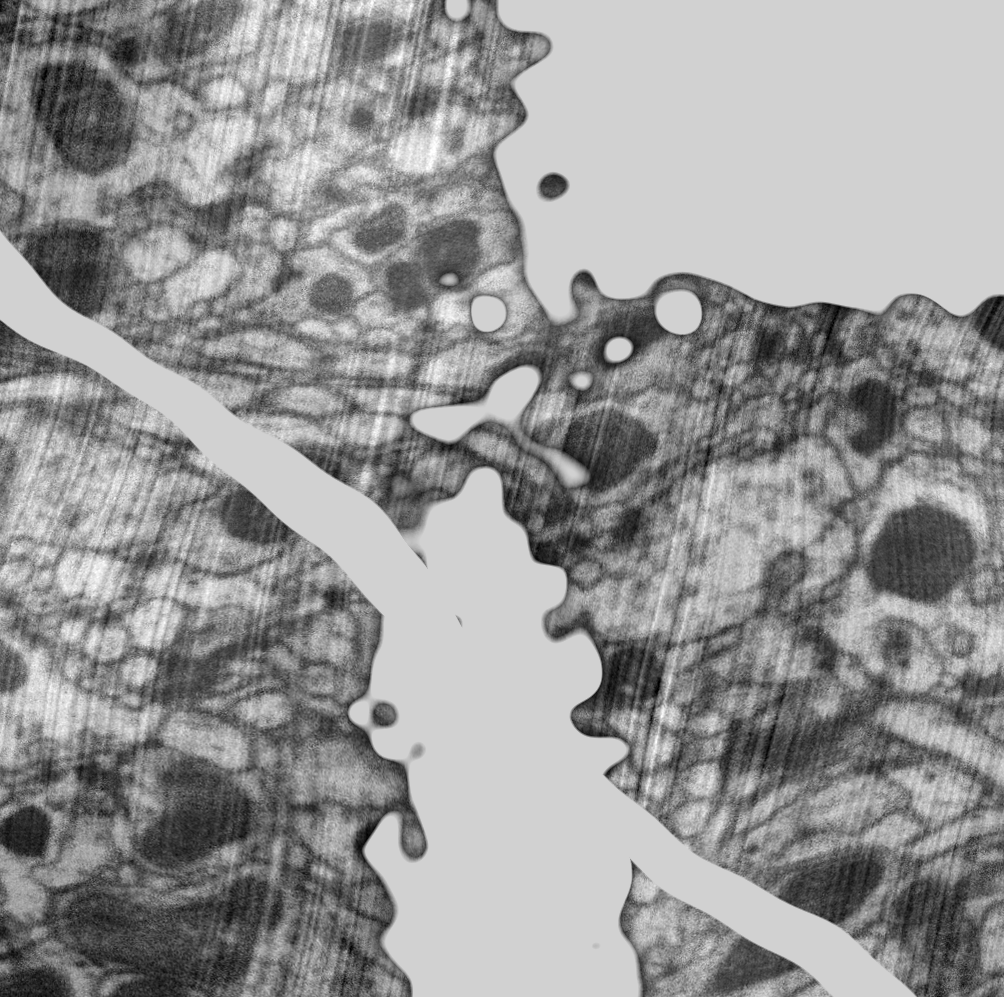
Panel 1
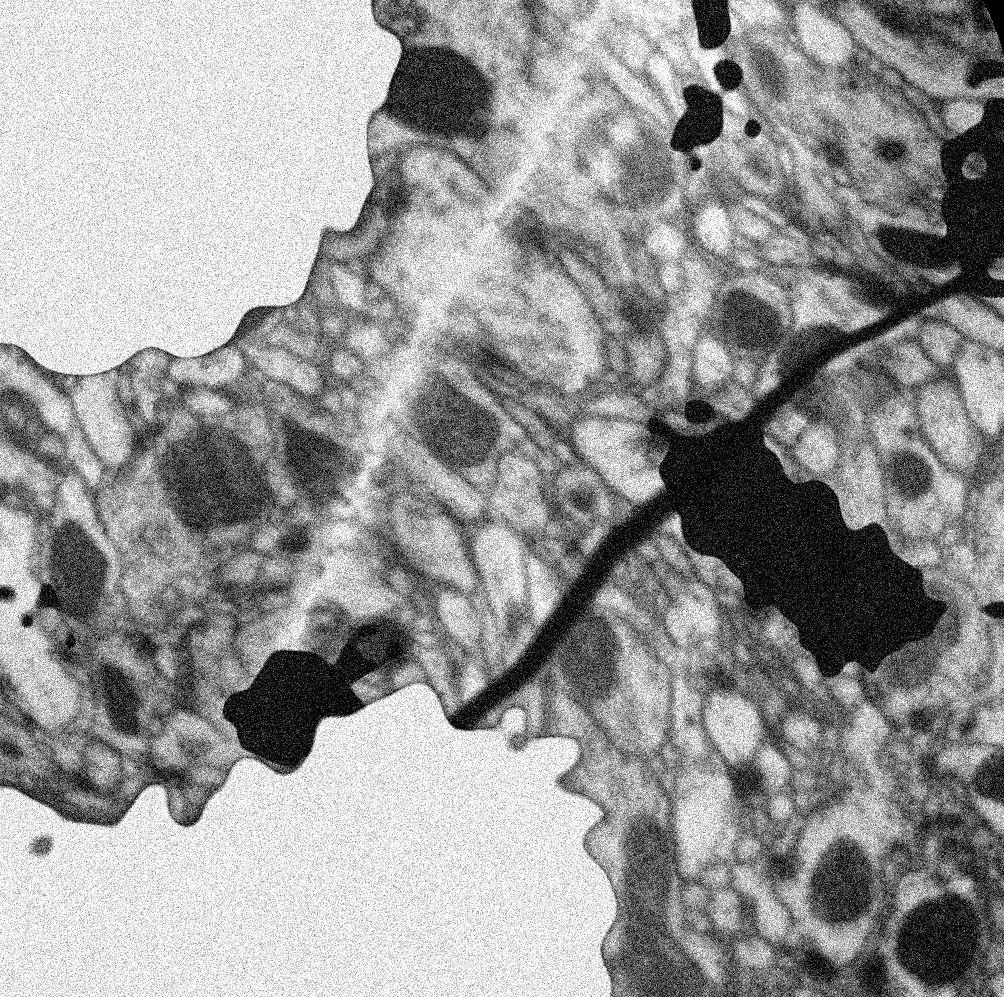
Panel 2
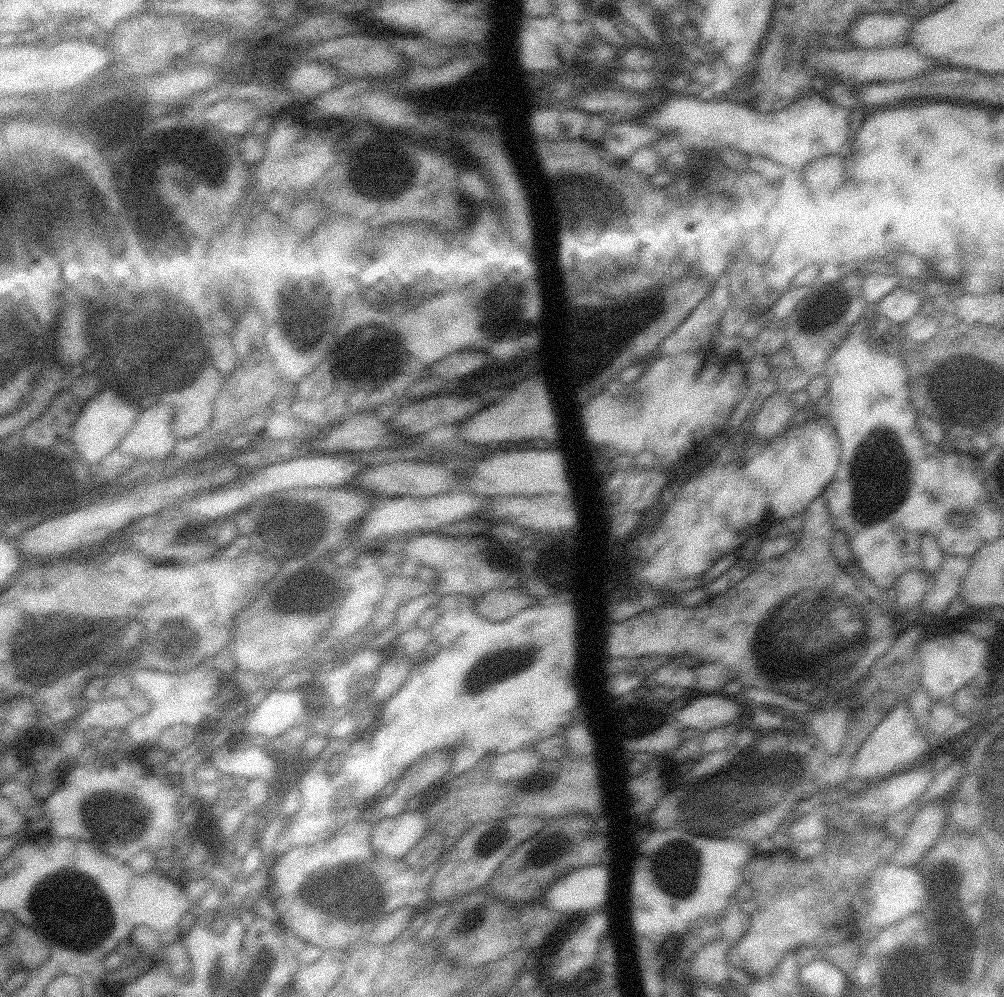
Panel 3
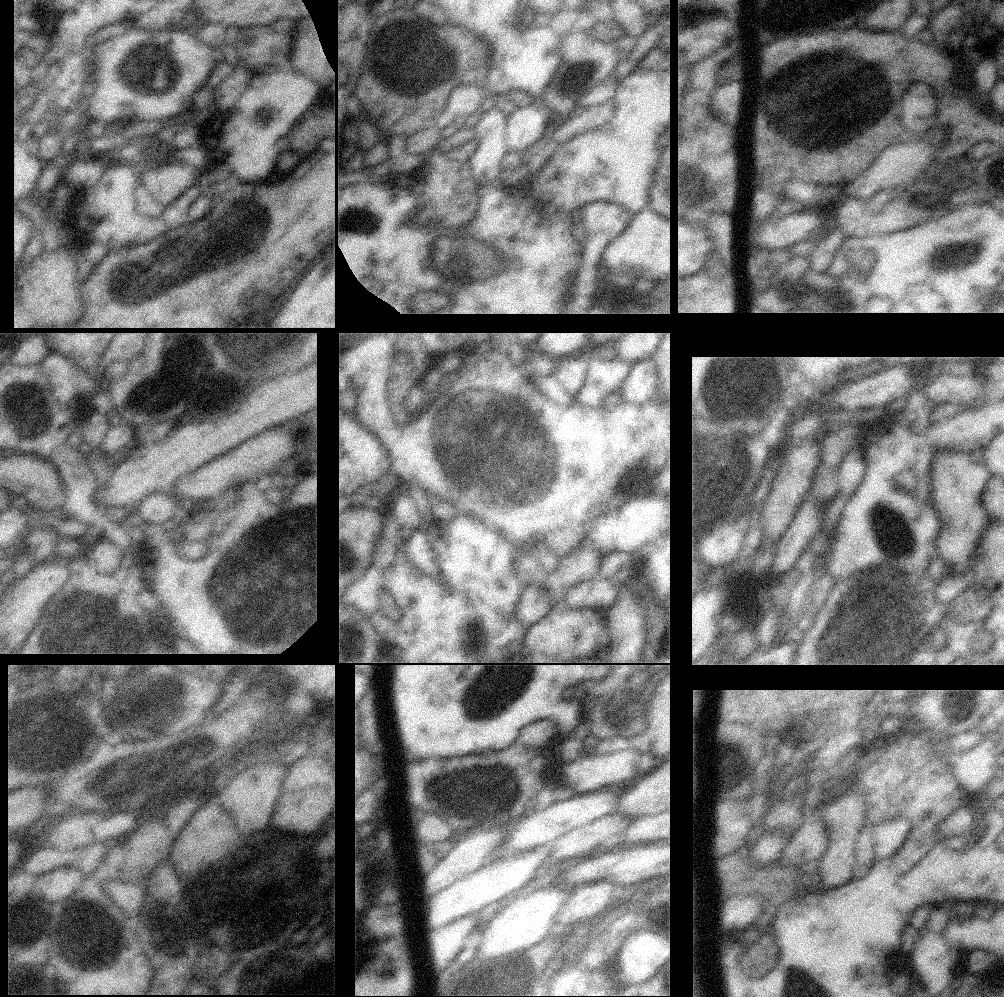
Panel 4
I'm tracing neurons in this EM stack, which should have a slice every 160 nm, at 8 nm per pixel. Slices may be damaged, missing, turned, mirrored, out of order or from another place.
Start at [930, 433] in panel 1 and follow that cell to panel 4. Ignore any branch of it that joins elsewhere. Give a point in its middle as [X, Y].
[489, 126]

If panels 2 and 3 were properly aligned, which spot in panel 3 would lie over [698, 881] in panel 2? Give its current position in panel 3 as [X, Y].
[139, 693]

